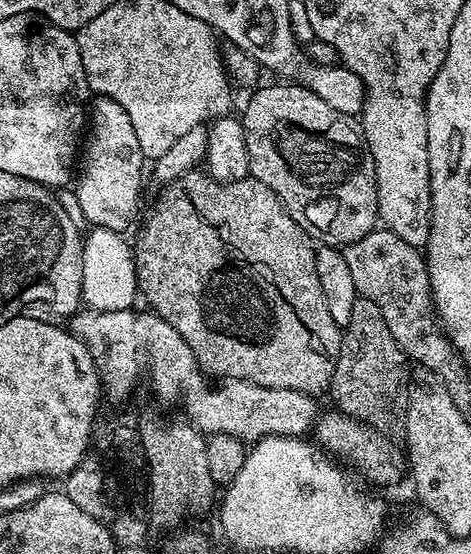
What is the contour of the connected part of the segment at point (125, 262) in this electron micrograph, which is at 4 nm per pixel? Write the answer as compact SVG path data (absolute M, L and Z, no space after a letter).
M95 227L87 230L82 244L82 301L87 308L98 311L122 311L131 309L138 301L138 286L136 284L136 259L131 244L124 242L125 238L119 233L109 229L97 229Z

